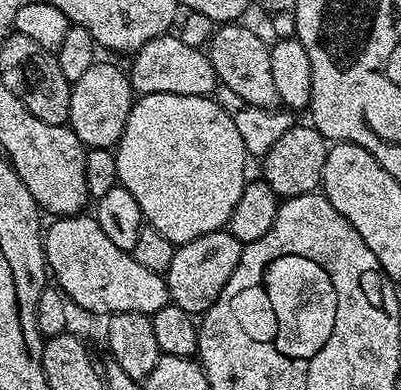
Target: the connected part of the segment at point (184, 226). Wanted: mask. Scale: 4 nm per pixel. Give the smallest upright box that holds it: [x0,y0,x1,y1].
[116,94,248,244]

